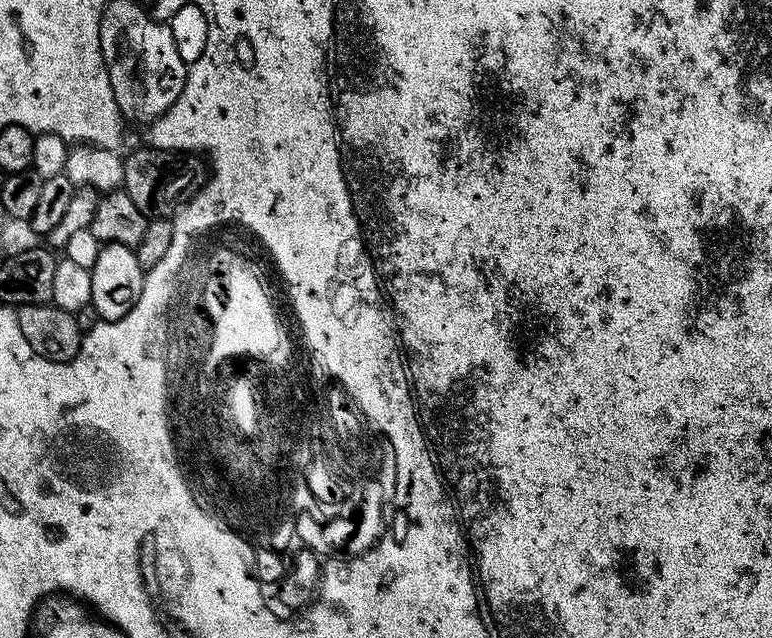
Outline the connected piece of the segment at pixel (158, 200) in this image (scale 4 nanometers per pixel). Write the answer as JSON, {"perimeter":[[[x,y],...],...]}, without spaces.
{"perimeter":[[[136,148],[129,156],[125,155],[123,161],[122,190],[130,194],[134,206],[138,206],[144,216],[154,220],[175,217],[175,212],[205,187],[210,176],[205,161],[199,155],[173,152],[171,148]]]}

